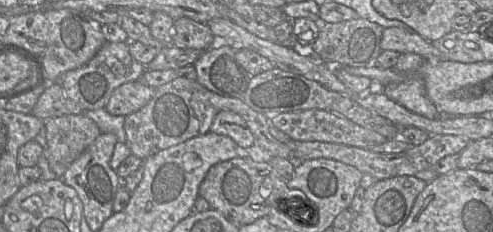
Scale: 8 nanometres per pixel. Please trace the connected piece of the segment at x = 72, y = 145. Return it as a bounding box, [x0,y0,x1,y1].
[44,114,101,178]

